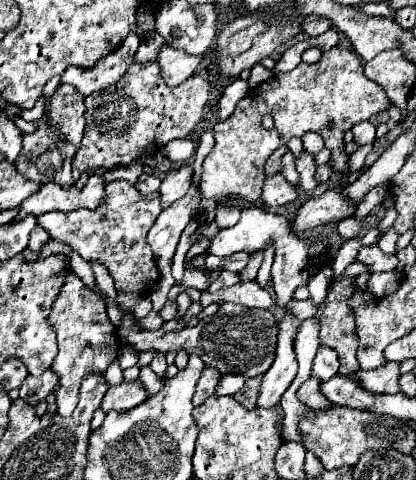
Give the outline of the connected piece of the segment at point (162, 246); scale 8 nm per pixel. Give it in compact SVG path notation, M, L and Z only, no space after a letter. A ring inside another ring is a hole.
M191 185L191 189L187 191L187 195L185 195L185 197L177 199L173 205L169 205L167 209L163 209L163 211L161 211L161 215L157 217L155 225L153 225L153 227L151 227L151 231L149 231L147 241L149 241L149 245L151 245L151 249L153 249L153 255L155 255L155 261L157 261L157 267L159 267L161 277L159 277L159 285L157 285L155 291L151 293L151 301L153 305L152 310L145 318L137 320L141 329L155 331L160 329L164 323L159 315L159 312L163 309L163 305L167 303L167 293L169 293L169 289L175 285L175 279L171 277L171 263L173 263L173 255L175 255L175 249L177 249L177 243L179 243L179 237L181 237L183 229L189 225L189 219L193 219L193 217L197 215L199 201L201 201L199 189L197 189L195 185Z

